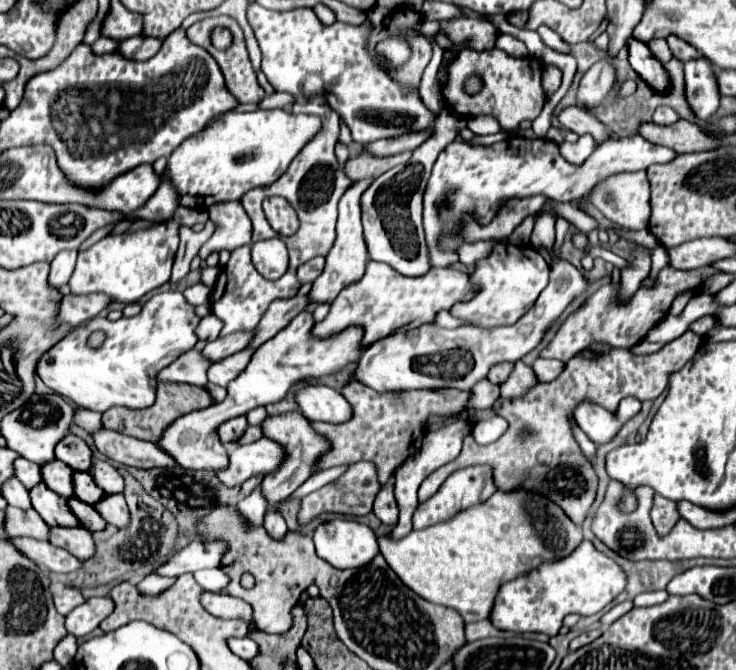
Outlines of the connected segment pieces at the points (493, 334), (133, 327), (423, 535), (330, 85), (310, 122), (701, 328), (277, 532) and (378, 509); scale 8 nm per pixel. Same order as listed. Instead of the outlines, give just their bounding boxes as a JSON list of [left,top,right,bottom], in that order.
[[352,217,590,393],[36,291,200,413],[378,491,582,623],[248,3,436,145],[166,109,320,209],[689,316,715,336],[264,507,288,539],[374,479,398,525]]

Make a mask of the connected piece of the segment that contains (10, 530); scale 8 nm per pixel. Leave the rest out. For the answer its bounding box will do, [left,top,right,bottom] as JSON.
[4,507,50,541]

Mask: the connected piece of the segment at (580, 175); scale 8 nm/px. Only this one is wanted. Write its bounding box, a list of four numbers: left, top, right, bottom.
[424,135,678,267]

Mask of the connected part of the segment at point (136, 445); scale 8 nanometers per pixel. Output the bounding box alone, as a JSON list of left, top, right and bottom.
[92,429,176,469]

